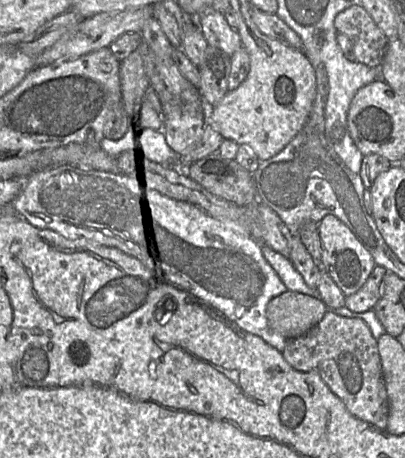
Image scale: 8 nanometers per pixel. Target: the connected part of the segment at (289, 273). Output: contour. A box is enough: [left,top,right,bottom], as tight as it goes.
[262,244,319,298]

